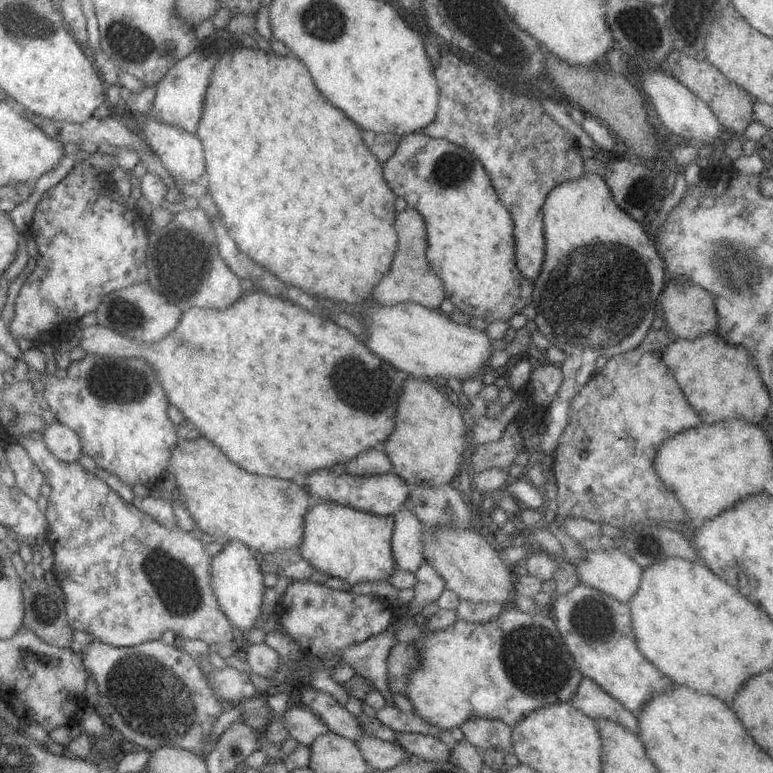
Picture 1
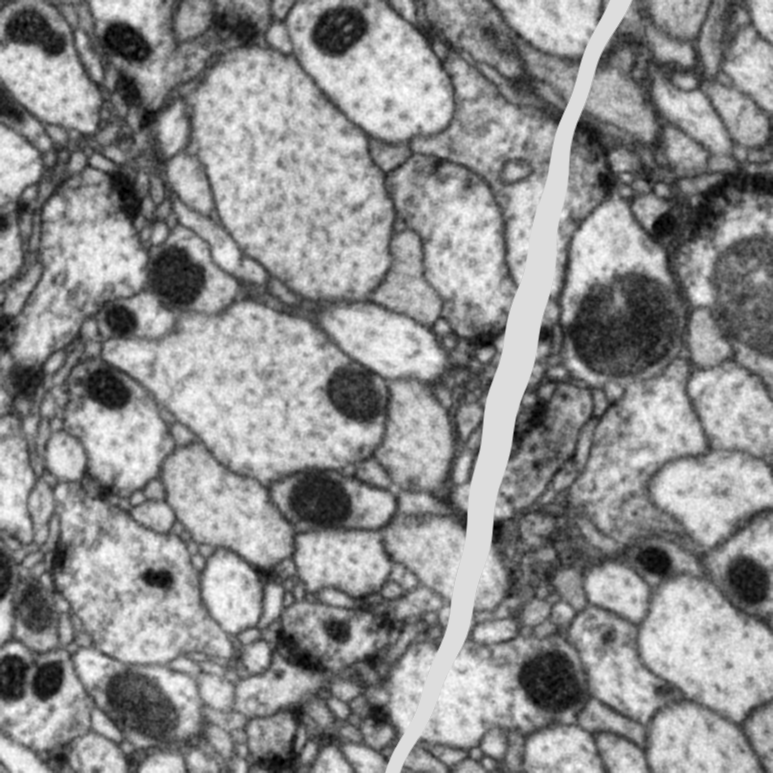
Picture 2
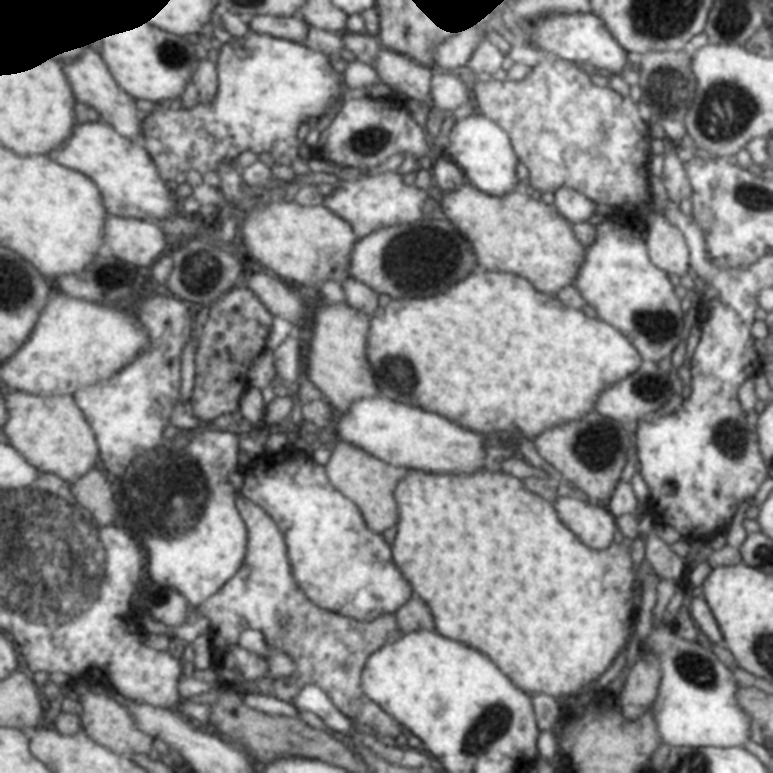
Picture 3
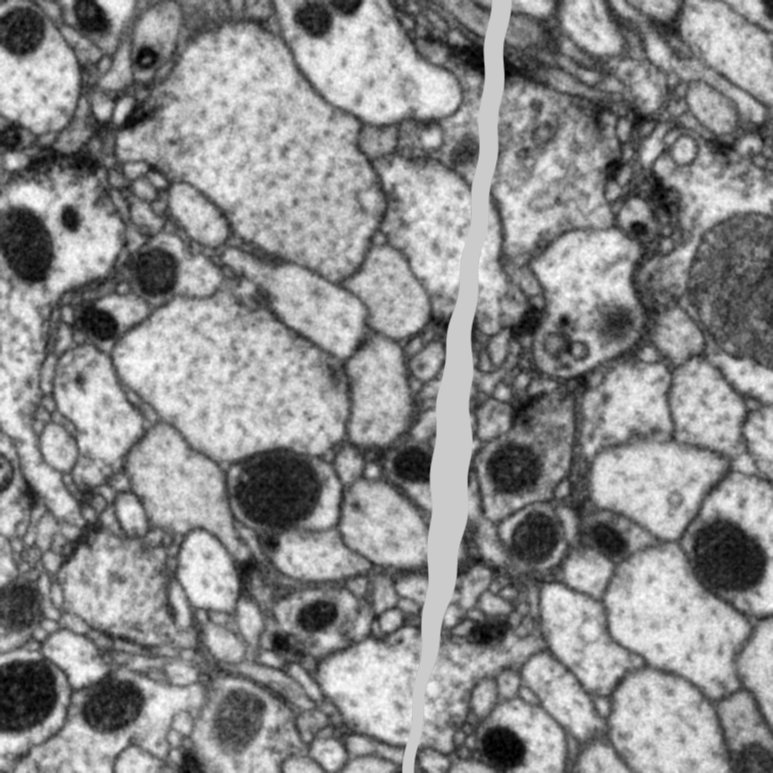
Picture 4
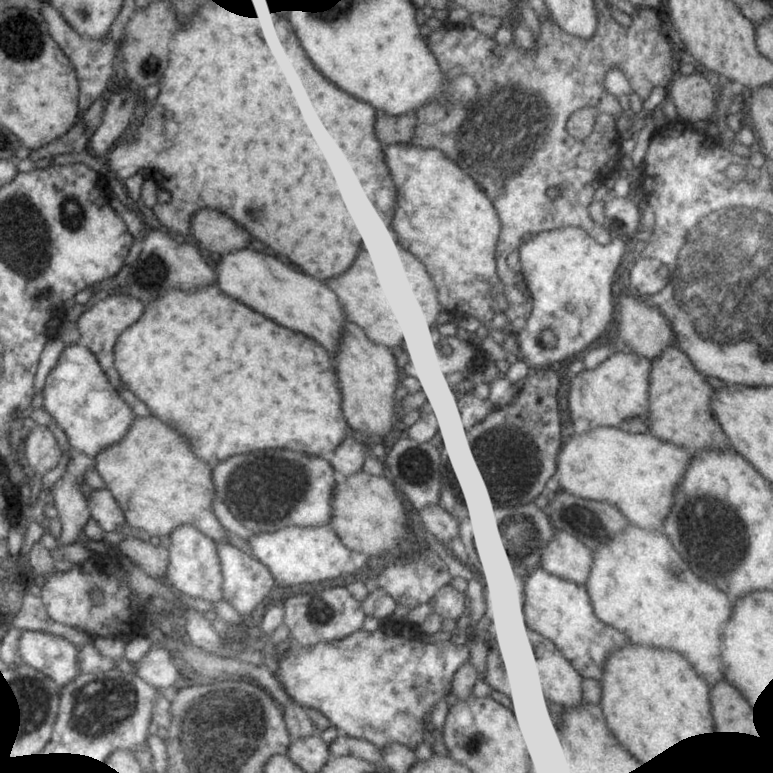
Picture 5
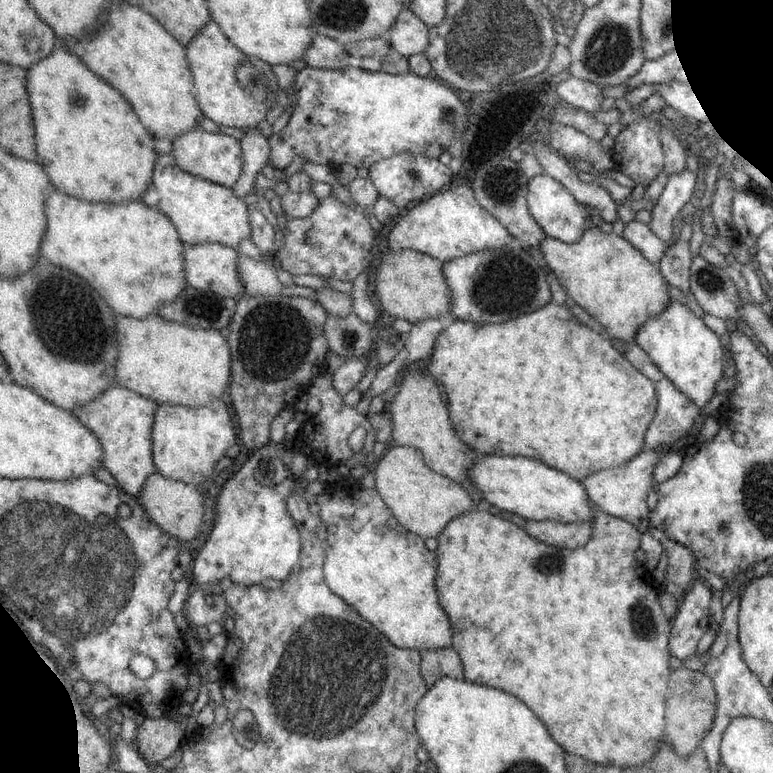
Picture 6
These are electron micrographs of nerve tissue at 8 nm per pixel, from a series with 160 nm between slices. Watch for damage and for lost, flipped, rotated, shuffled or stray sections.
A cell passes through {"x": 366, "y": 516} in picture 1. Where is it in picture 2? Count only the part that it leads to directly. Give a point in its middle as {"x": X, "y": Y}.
{"x": 353, "y": 562}

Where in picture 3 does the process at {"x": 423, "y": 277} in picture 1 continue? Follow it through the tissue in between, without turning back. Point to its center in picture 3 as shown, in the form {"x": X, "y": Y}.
{"x": 360, "y": 474}

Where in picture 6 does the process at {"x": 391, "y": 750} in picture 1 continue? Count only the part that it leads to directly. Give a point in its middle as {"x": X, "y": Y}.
{"x": 411, "y": 36}

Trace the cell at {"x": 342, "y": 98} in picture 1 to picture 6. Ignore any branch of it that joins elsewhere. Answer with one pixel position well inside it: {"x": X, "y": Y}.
{"x": 495, "y": 758}

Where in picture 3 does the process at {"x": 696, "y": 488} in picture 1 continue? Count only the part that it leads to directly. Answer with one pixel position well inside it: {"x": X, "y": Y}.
{"x": 77, "y": 342}

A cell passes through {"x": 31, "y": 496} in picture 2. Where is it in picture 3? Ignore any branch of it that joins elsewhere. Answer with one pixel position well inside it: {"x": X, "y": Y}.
{"x": 677, "y": 185}

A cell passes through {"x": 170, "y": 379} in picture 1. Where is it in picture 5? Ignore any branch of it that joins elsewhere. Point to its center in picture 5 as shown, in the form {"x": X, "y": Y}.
{"x": 232, "y": 380}

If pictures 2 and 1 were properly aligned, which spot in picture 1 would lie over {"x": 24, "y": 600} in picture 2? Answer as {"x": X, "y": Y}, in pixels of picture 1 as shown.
{"x": 18, "y": 590}

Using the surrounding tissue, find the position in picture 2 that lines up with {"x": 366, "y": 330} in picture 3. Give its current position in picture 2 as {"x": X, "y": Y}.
{"x": 366, "y": 436}

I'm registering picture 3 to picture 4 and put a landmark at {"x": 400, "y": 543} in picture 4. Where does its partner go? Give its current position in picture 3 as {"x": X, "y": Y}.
{"x": 308, "y": 235}

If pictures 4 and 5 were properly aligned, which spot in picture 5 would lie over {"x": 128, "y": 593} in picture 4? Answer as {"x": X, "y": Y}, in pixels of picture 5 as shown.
{"x": 122, "y": 598}

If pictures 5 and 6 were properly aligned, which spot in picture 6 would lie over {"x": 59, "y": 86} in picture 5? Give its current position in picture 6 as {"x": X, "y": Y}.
{"x": 751, "y": 649}

